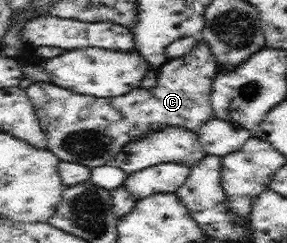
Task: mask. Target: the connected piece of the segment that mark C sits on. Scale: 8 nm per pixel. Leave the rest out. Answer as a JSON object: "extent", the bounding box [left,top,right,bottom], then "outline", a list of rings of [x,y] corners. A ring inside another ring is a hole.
{"extent":[27,38,220,168],"outline":[[[205,38],[190,55],[169,60],[158,71],[158,87],[152,90],[140,87],[114,98],[82,95],[53,81],[34,82],[27,91],[49,133],[49,149],[62,160],[91,168],[102,167],[116,160],[128,144],[151,133],[173,125],[199,132],[207,121],[217,118],[212,91],[220,64]]]}

